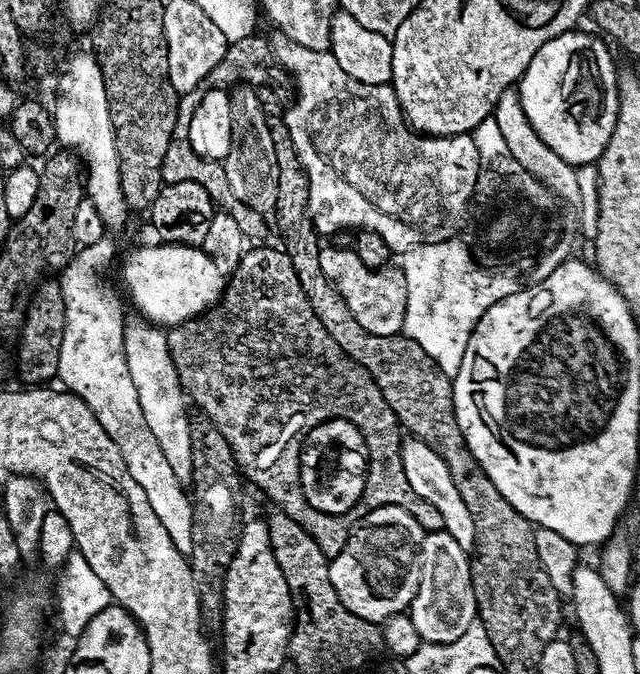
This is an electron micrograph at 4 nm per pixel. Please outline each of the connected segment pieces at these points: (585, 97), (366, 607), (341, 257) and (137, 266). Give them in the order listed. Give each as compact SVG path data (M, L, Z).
M580 31L563 32L558 34L558 38L546 42L546 46L542 46L542 50L530 58L530 66L526 66L518 81L518 91L522 110L526 110L526 118L530 118L530 126L534 126L538 138L542 138L542 142L546 142L546 146L550 146L550 150L554 150L554 154L568 164L592 166L606 150L610 134L614 134L620 101L616 85L618 67L612 61L612 52L607 48L609 45L599 35L591 36L588 32Z
M393 504L375 509L366 520L355 527L350 535L342 554L330 561L330 582L336 587L338 598L358 618L368 620L371 624L383 625L392 616L401 615L411 605L418 590L420 581L420 547L425 538L424 527L406 510Z
M321 247L320 261L326 278L330 278L346 306L350 306L354 318L358 318L358 322L363 328L370 330L370 334L394 336L403 329L407 284L399 267L384 266L377 270L362 262L362 258L358 258L358 254L351 247Z
M155 243L134 249L124 266L124 278L144 314L161 325L175 326L207 312L224 294L225 269L206 255L203 247Z

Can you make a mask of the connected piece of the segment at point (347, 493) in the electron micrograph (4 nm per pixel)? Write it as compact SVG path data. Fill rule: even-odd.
M339 418L323 420L308 433L310 434L310 443L307 444L306 450L300 453L302 490L306 494L308 504L314 506L316 510L330 514L342 514L357 504L363 492L364 478L368 468L368 447L364 436L360 432L360 428L354 426L354 422Z

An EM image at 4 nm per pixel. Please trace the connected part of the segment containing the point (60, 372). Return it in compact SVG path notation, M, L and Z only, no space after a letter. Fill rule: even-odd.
M111 238L90 242L77 247L72 261L59 273L60 289L66 306L66 326L62 334L62 350L58 358L56 375L59 383L64 383L61 385L67 391L76 393L88 403L88 408L96 415L97 422L106 430L106 434L110 434L110 438L118 446L126 462L126 470L130 470L130 478L134 478L134 482L140 480L138 486L146 490L146 498L154 514L158 514L162 526L166 526L166 534L170 534L176 549L188 554L194 547L194 504L189 493L188 496L184 493L185 485L176 477L174 470L170 470L170 462L166 462L166 454L162 454L162 446L158 446L158 438L154 438L154 434L150 434L150 426L146 426L146 418L138 402L138 390L126 366L126 354L124 353L126 317L120 309L119 298L104 285L104 280L100 277L100 272L107 270L108 263L115 256L116 244Z

